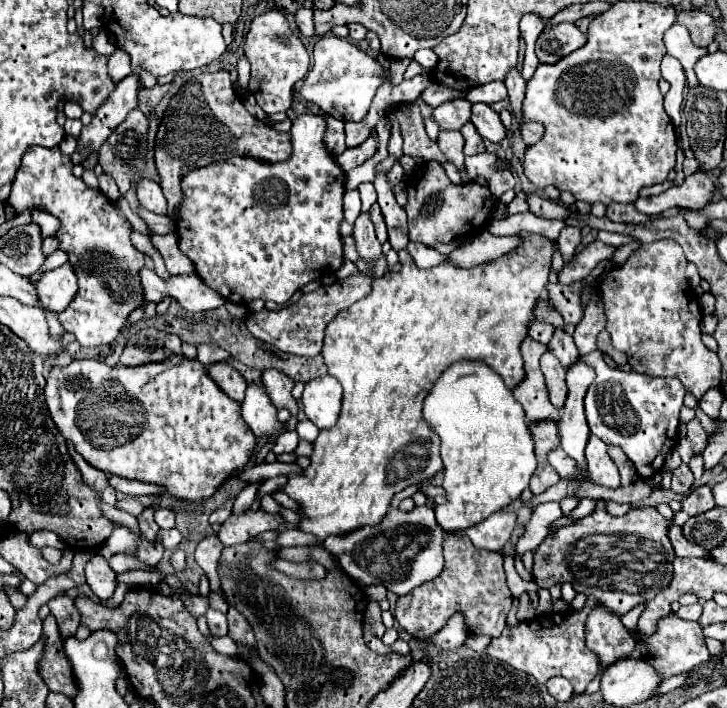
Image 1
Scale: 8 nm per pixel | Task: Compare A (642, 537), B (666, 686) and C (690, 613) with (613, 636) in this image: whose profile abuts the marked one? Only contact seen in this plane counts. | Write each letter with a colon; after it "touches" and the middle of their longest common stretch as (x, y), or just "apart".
A: touches (610, 610)
B: apart
C: apart

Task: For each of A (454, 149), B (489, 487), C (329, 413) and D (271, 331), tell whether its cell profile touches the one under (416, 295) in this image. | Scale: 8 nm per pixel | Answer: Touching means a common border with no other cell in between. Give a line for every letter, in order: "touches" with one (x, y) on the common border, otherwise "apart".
A: apart
B: touches (434, 384)
C: touches (341, 401)
D: touches (341, 311)

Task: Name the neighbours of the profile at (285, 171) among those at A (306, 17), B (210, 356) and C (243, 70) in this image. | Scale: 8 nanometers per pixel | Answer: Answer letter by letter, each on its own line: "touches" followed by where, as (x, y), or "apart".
A: apart
B: apart
C: apart

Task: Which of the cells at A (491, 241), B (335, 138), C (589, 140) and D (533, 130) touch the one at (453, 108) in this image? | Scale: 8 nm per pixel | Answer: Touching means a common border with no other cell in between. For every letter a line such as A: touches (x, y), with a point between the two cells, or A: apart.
A: apart
B: apart
C: apart
D: apart

